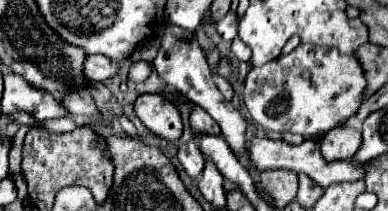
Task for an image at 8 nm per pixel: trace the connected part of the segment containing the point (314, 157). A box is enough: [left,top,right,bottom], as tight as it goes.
[249,138,367,188]

